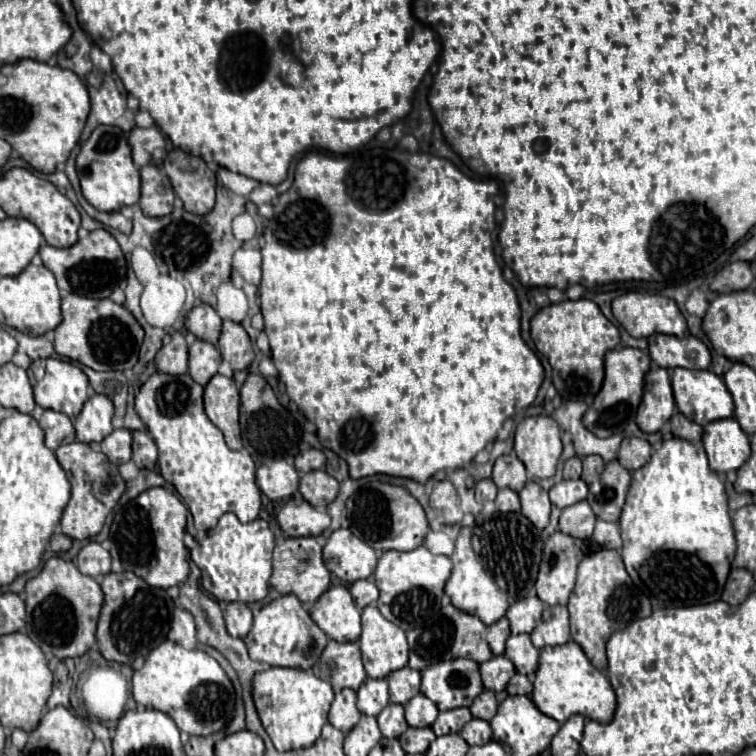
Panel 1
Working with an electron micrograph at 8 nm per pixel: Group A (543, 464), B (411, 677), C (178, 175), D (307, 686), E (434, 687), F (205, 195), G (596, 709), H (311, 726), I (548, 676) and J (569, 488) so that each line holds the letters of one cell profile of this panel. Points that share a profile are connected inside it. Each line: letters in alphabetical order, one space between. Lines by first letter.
A
B
C F
D H
E
G I
J

